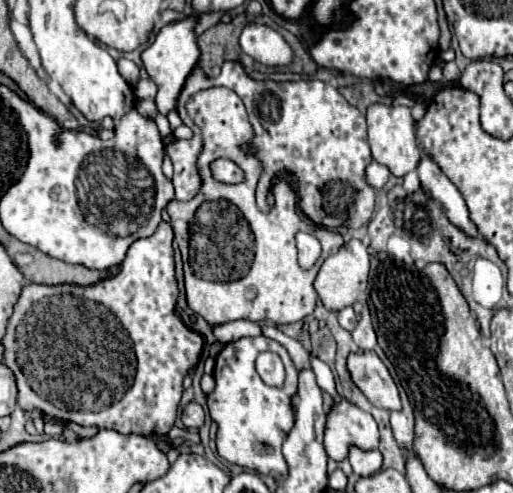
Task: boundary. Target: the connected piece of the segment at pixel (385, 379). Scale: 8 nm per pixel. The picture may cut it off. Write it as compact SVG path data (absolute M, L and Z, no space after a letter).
M364 351L360 355L348 357L348 371L358 389L366 395L366 399L382 409L400 411L402 401L398 395L398 387L390 377L386 365L374 351Z

